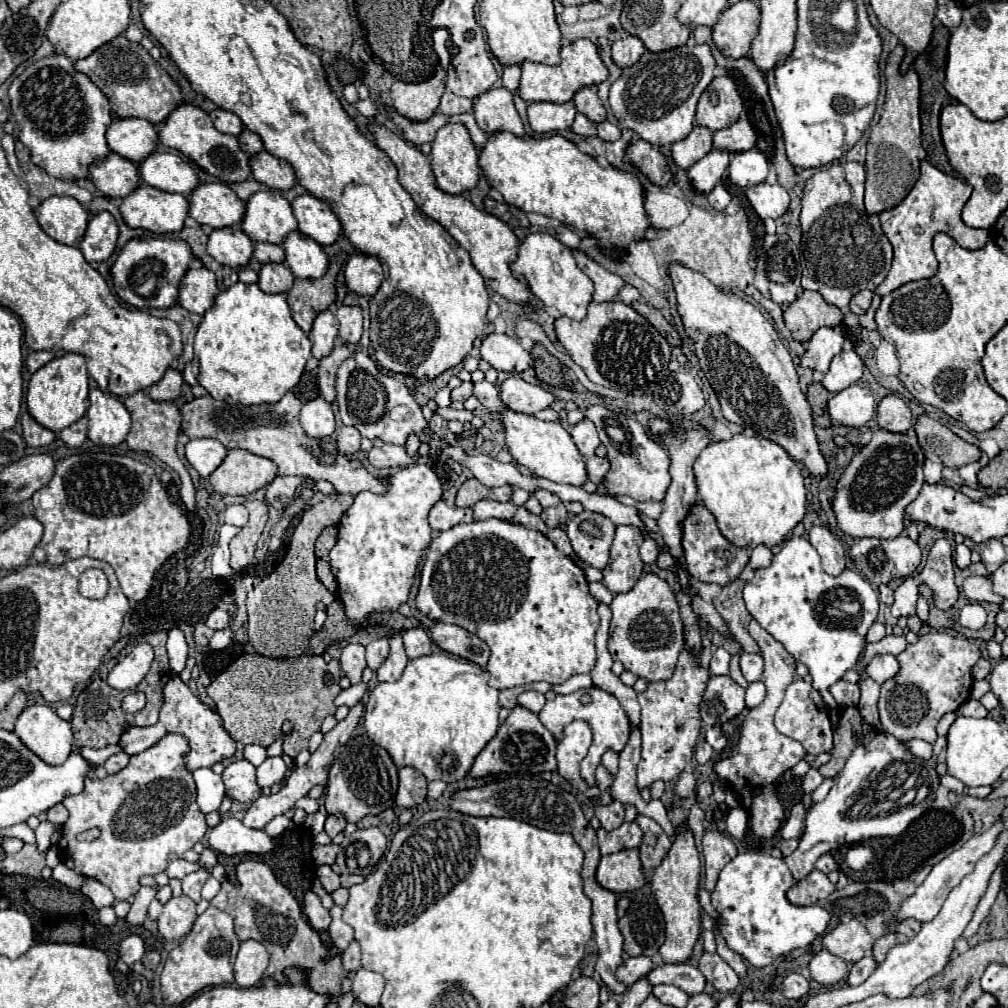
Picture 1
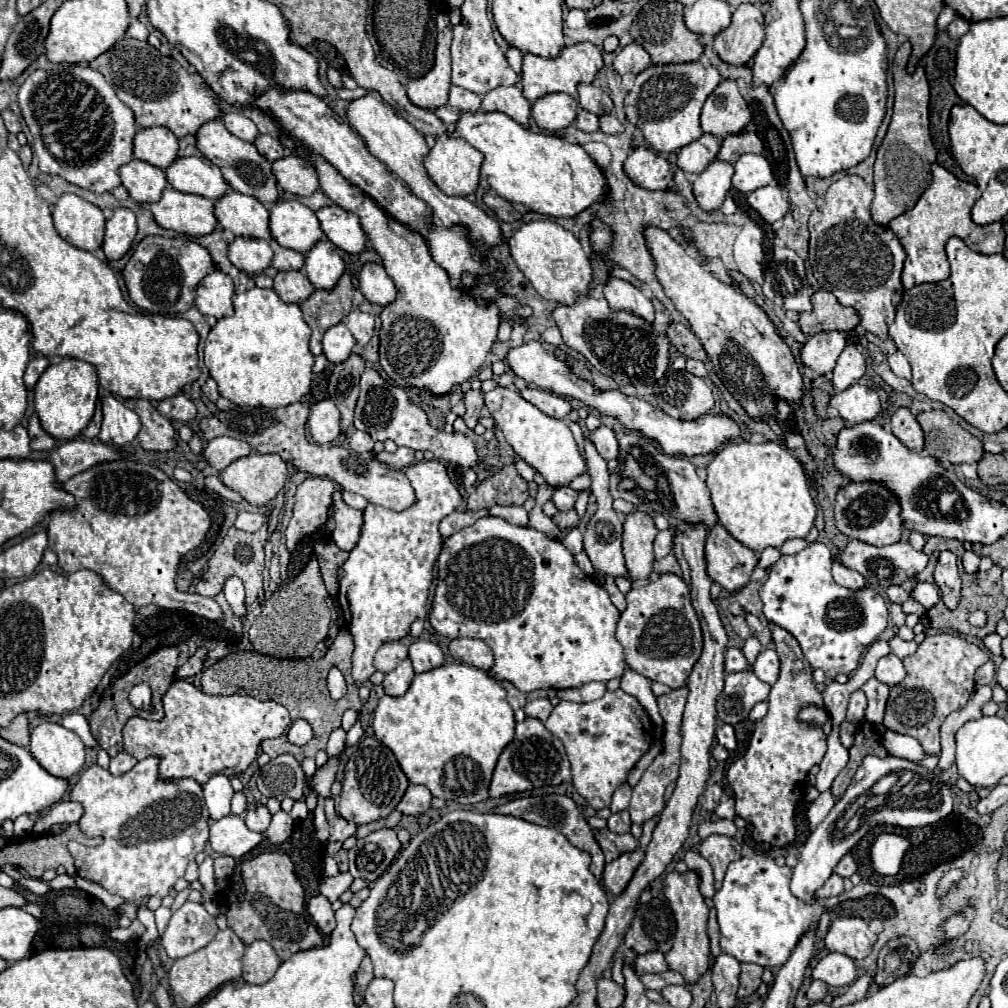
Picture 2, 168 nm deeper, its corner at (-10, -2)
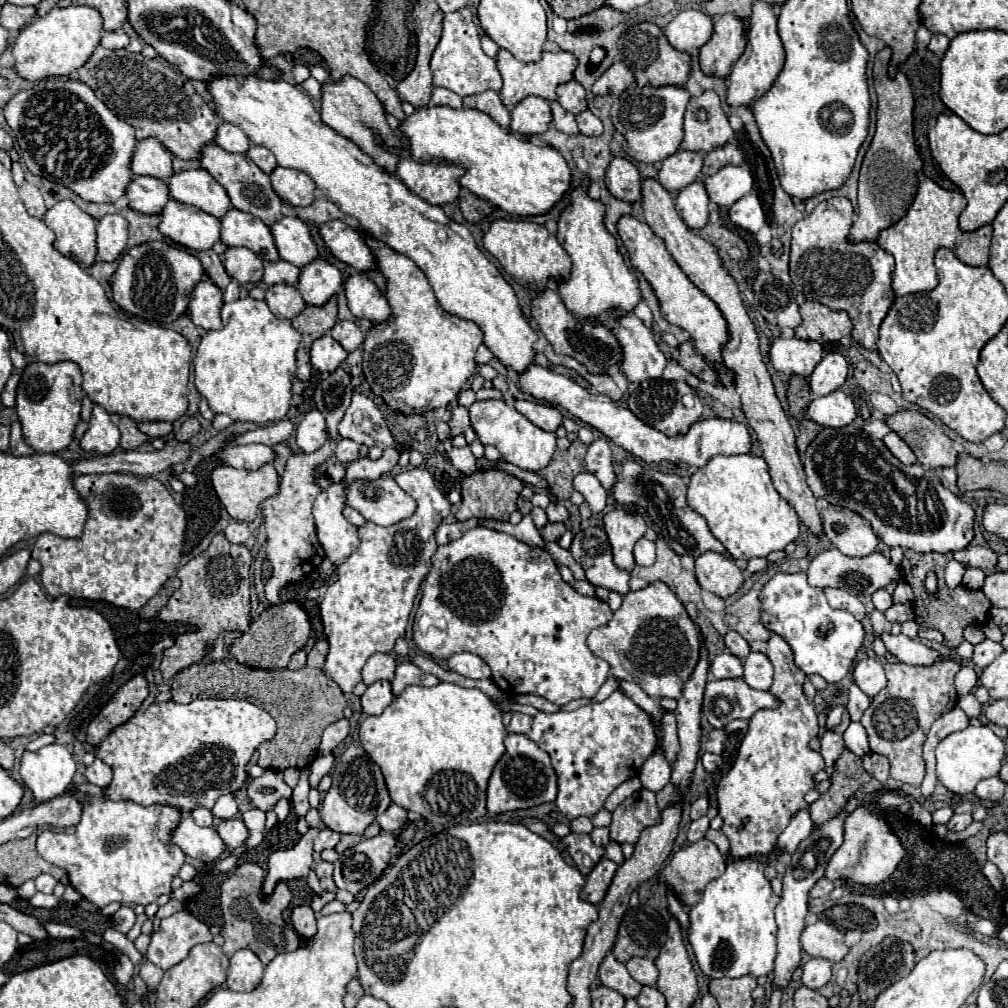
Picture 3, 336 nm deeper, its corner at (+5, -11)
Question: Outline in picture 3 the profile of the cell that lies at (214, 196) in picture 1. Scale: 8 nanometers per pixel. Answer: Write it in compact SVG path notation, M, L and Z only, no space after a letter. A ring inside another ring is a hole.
M231 207L221 219L221 243L227 247L247 247L259 259L279 259L279 251L273 243L269 227L261 219L235 207Z

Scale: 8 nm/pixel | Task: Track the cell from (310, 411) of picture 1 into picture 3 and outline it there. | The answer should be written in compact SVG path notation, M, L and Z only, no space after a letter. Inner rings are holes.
M319 411L307 413L305 419L297 425L295 441L297 441L297 447L299 447L303 453L313 453L313 451L317 451L317 449L327 441L325 417L323 417Z

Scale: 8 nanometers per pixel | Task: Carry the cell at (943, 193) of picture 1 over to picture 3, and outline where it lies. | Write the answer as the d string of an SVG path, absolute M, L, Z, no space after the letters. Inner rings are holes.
M923 173L919 175L919 189L913 205L909 207L907 215L881 231L877 243L895 257L895 271L893 271L893 291L895 295L907 295L907 293L921 293L931 291L937 287L937 275L935 275L934 257L939 247L951 249L963 263L973 267L985 267L989 263L991 247L991 225L983 225L977 231L965 233L959 229L959 213L965 209L967 201L963 193L959 191L947 191L941 189L937 183L933 183Z

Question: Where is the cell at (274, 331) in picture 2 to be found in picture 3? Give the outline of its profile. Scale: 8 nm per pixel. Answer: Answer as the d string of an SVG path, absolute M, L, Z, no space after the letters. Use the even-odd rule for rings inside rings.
M251 297L237 299L233 303L225 303L221 311L223 329L209 331L197 349L193 359L195 371L195 387L209 401L213 413L229 415L233 421L249 421L249 423L269 423L279 421L289 411L291 401L291 385L297 375L295 351L301 343L301 335L293 329L291 321L277 319L265 301L255 301Z

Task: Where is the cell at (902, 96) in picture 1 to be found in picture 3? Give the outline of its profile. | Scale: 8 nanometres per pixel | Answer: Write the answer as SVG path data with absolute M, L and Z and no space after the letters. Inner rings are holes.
M883 47L875 55L873 79L879 99L877 107L877 131L873 135L871 147L867 149L859 175L859 217L849 231L849 241L875 241L877 235L895 225L911 207L917 193L917 172L923 162L915 146L913 131L914 97L907 76L898 72L895 79L887 75L887 63L891 59L891 49Z

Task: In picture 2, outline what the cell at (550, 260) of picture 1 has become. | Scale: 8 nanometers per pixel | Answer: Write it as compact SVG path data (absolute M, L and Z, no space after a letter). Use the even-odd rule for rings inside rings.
M550 220L528 222L510 236L508 246L514 262L542 298L556 304L572 306L578 296L588 296L592 282L592 266L572 232Z

